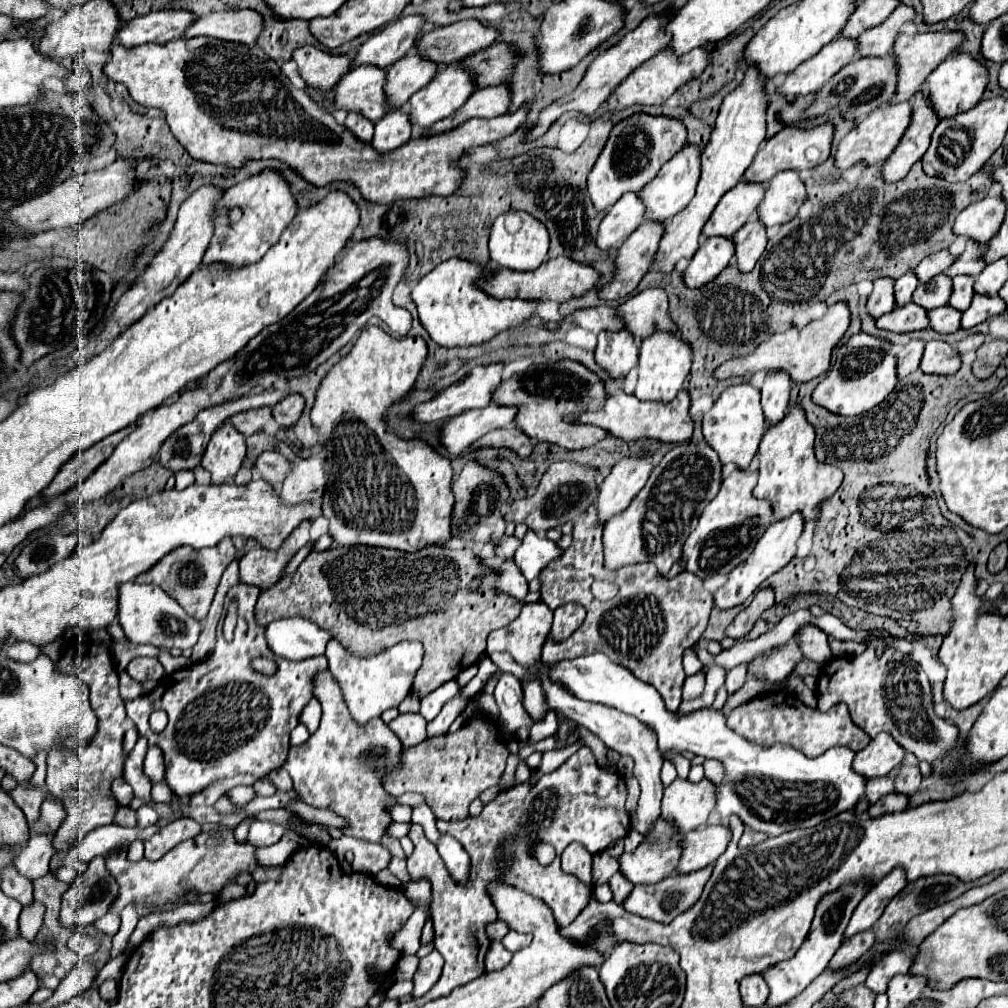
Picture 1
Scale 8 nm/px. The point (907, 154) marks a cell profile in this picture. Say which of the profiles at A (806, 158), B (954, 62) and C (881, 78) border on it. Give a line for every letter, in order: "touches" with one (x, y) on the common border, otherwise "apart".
A: apart
B: touches (930, 103)
C: apart

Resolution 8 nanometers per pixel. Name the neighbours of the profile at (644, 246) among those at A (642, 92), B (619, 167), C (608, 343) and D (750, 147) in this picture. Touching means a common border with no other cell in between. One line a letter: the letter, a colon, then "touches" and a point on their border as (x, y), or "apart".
A: apart
B: apart
C: apart
D: touches (660, 243)

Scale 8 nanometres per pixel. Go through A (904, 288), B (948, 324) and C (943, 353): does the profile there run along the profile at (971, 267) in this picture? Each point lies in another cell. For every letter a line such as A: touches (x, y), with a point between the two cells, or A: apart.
A: apart
B: apart
C: apart

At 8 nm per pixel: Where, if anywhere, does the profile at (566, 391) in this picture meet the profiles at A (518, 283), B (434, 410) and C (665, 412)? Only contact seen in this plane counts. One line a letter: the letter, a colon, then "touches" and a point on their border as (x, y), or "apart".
A: apart
B: touches (496, 390)
C: touches (588, 423)

